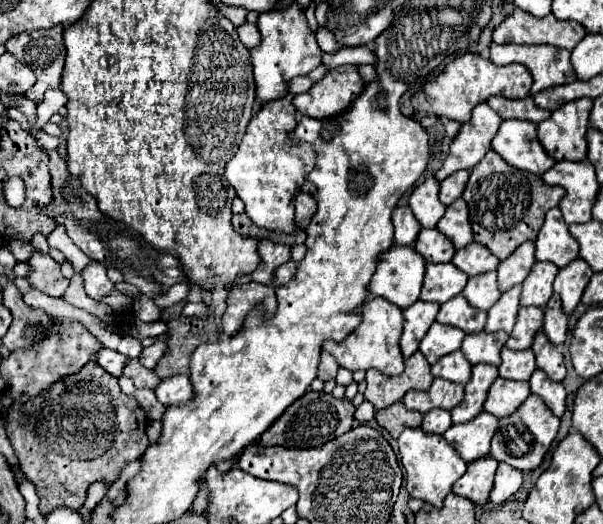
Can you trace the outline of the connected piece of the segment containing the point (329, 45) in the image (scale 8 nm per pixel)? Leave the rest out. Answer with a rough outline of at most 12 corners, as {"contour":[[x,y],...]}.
{"contour":[[318,30],[316,40],[326,54],[340,50],[332,32]]}

